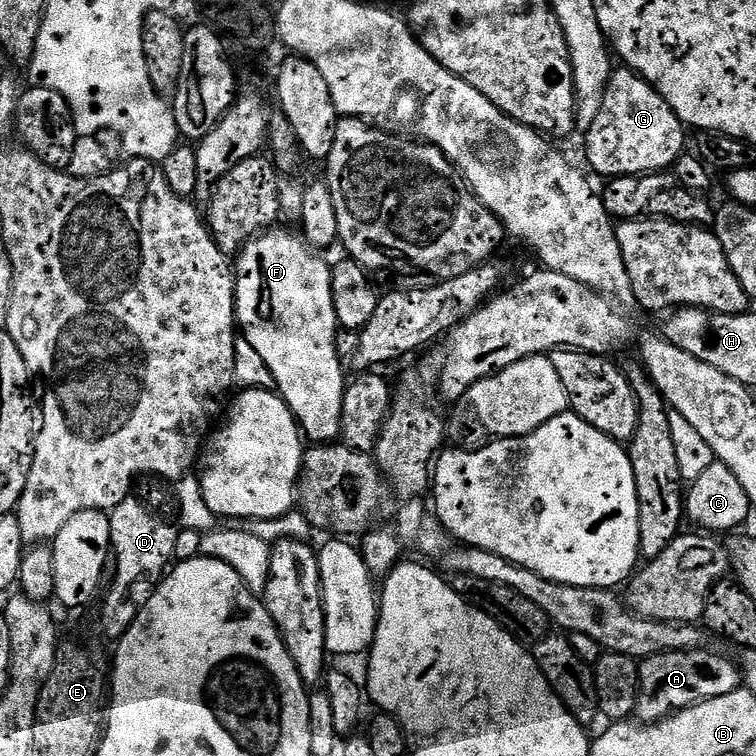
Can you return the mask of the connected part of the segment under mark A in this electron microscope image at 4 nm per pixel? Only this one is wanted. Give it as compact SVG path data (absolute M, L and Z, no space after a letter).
M665 650L661 656L649 655L639 665L640 686L636 693L637 721L644 724L655 724L657 720L665 720L681 708L689 708L702 700L713 700L737 691L742 684L742 672L735 663L732 664L724 656L705 650L689 650L674 652Z

